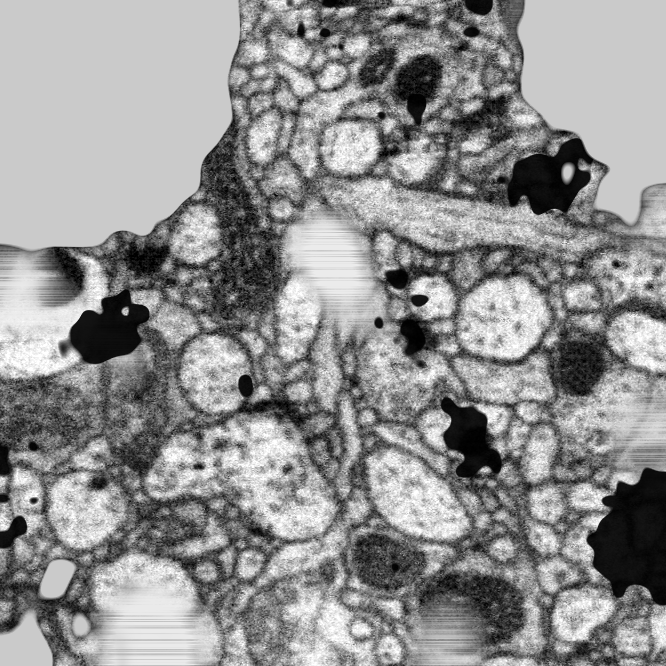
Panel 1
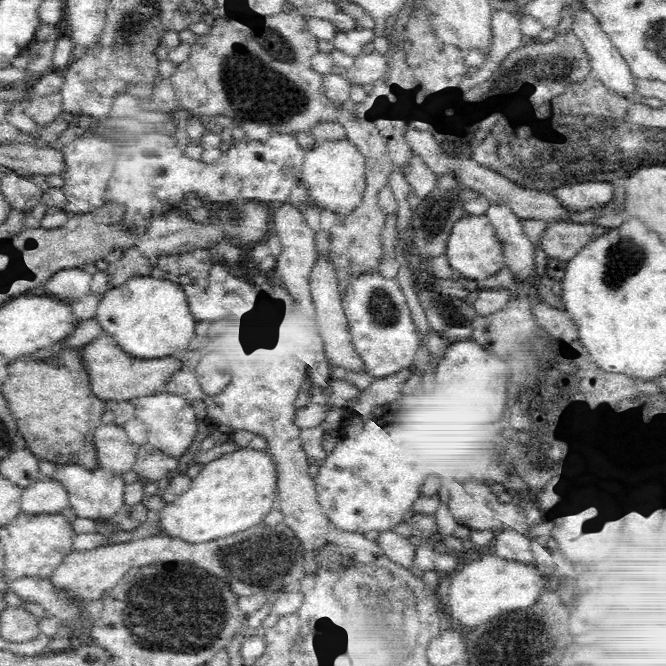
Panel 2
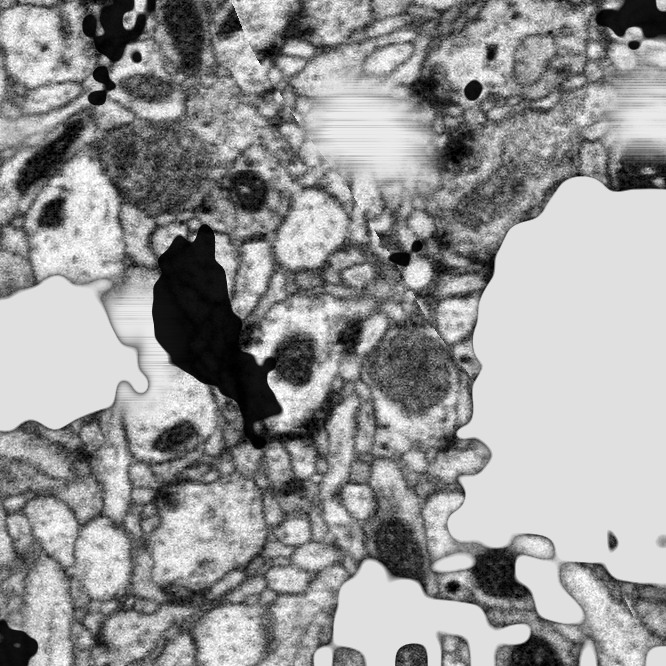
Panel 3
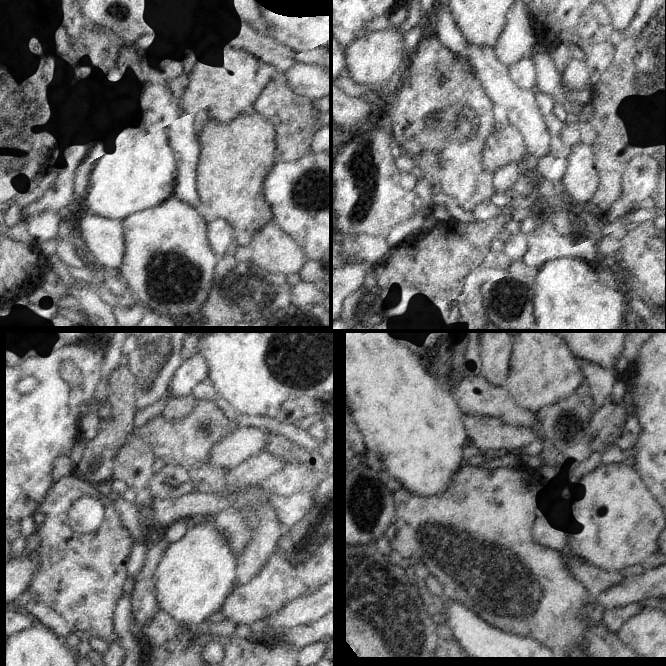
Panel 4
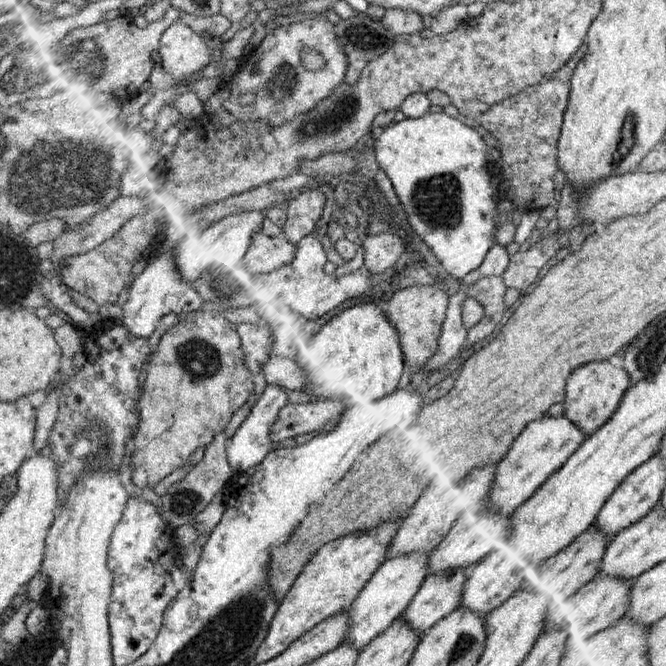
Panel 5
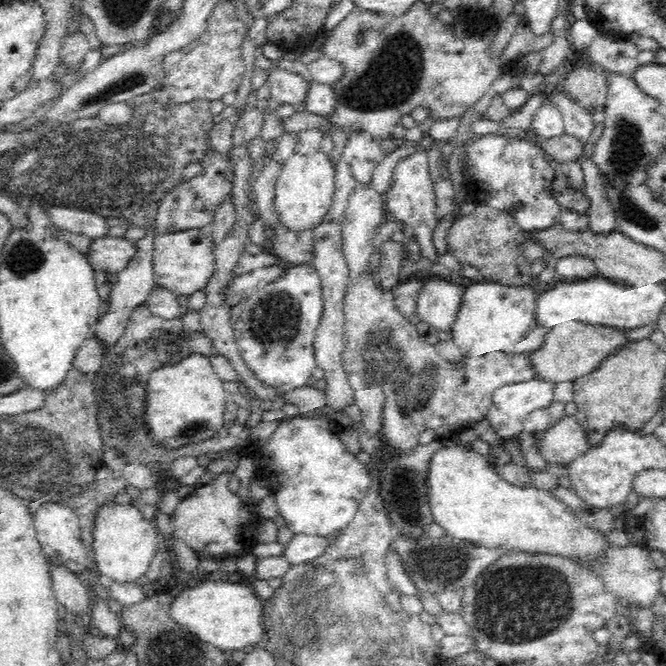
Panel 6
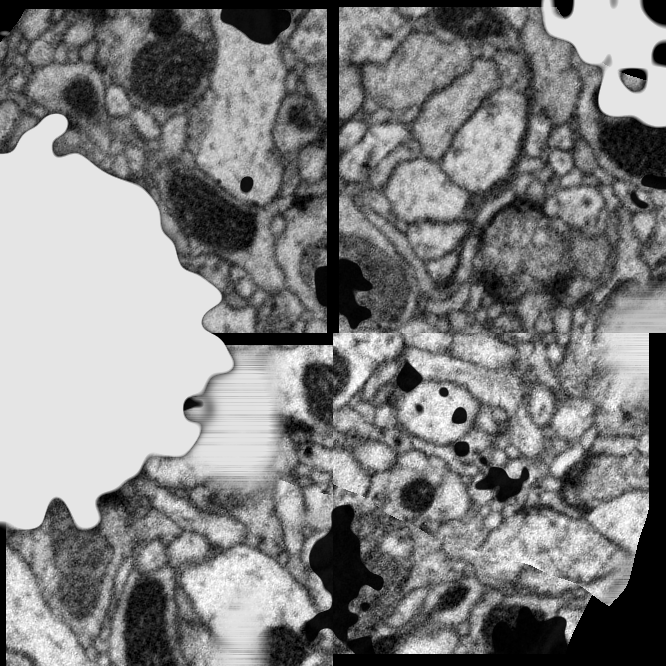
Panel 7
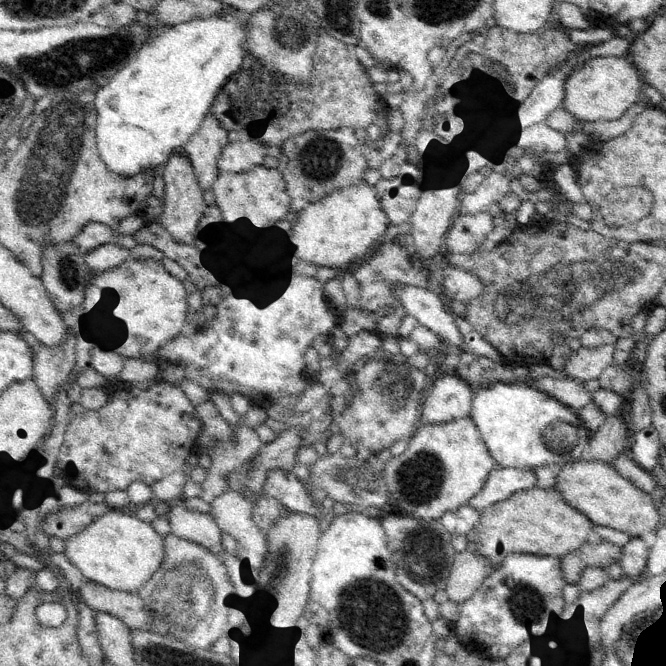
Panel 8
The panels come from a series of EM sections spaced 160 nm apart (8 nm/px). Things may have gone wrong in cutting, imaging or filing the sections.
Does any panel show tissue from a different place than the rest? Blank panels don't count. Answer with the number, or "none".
5

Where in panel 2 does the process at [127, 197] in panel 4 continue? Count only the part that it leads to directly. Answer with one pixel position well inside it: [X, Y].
[31, 322]

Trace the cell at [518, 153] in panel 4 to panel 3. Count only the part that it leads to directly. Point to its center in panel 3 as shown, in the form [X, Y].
[333, 73]

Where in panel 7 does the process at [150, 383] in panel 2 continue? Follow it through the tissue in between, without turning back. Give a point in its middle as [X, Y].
[434, 127]

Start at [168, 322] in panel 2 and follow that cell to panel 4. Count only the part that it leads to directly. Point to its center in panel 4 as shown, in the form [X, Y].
[169, 265]

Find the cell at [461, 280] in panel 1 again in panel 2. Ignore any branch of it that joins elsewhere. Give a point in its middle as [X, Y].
[138, 261]

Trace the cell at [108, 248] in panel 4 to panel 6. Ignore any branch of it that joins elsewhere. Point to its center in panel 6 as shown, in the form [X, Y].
[439, 304]

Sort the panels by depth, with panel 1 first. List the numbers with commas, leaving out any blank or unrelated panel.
1, 2, 6, 7, 3, 8, 4

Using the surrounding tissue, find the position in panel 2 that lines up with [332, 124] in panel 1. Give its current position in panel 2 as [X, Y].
[343, 131]

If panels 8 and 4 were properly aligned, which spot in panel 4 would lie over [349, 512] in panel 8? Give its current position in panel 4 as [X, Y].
[194, 353]

